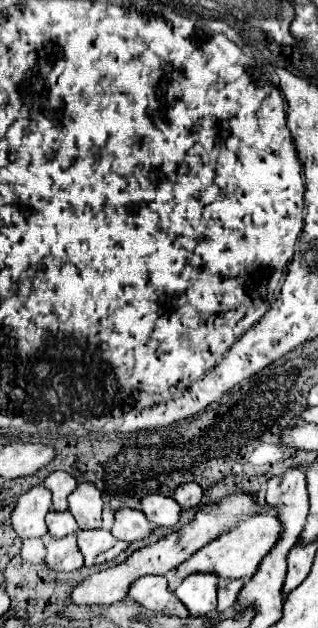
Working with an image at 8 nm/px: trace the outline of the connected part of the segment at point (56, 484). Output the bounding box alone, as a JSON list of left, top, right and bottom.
[43,471,77,511]

